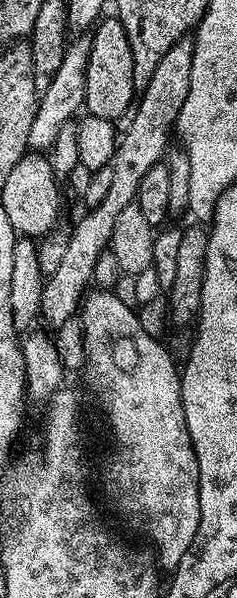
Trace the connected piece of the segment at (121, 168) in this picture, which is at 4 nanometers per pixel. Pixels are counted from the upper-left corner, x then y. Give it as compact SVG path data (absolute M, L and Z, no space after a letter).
M190 36L176 40L176 44L172 44L172 48L168 48L168 52L164 52L160 64L156 64L156 72L152 72L152 76L147 80L146 85L141 87L140 97L125 123L125 125L127 124L126 130L124 126L121 131L118 147L108 167L112 172L112 181L108 193L104 196L104 200L100 200L100 204L89 207L85 211L87 214L75 224L74 235L71 233L66 239L64 264L60 264L60 269L45 279L41 321L45 324L47 322L51 328L68 324L68 320L72 320L79 313L80 307L94 281L93 269L96 268L96 262L100 259L101 254L108 250L110 238L113 236L113 230L116 228L116 220L119 219L120 212L135 203L134 197L136 196L136 188L140 188L140 180L157 162L163 161L167 157L168 147L166 148L166 145L170 142L170 133L172 135L175 133L180 108L184 108L184 100L188 100L188 88L192 84L194 44L195 39Z

